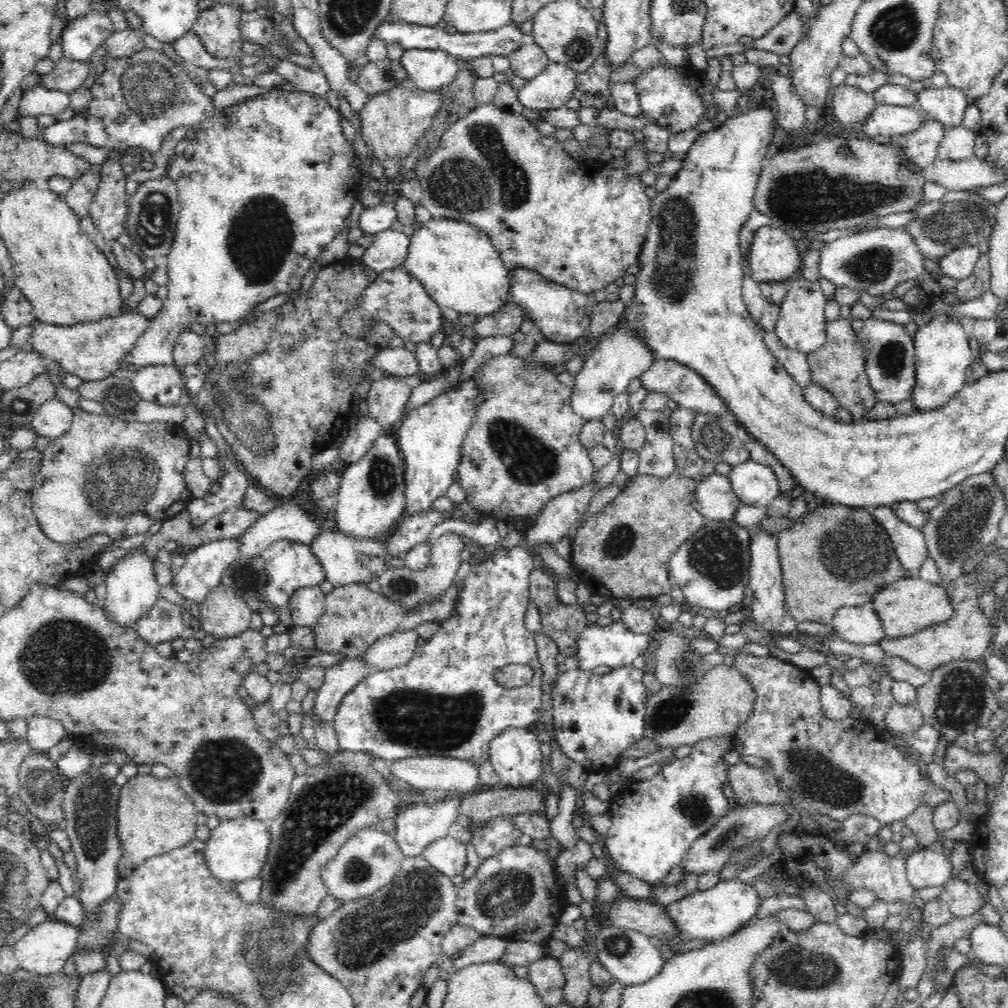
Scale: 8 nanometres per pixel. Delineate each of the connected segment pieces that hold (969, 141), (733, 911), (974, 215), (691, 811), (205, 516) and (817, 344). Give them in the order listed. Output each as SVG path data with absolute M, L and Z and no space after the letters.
M947 127L944 138L940 141L937 157L949 162L960 162L972 158L975 154L976 132L968 128Z
M735 877L730 881L720 881L709 890L697 889L693 894L687 895L672 905L665 906L669 916L677 922L676 927L678 927L679 934L676 937L662 940L661 943L657 942L664 962L670 961L676 954L680 954L676 953L674 948L683 938L684 940L699 938L706 942L716 942L728 938L728 935L734 934L746 922L755 918L762 901L753 884L744 884Z
M948 190L938 202L919 202L916 218L904 230L913 238L923 256L940 261L944 254L952 253L952 250L967 245L978 246L980 242L991 240L998 210L996 202L988 202L978 194L966 190Z
M720 735L702 739L694 743L691 753L683 758L673 758L649 780L628 781L625 790L615 793L609 801L608 814L612 825L608 834L602 837L603 843L610 851L611 874L619 872L632 874L650 884L664 880L675 866L680 866L693 843L701 836L710 833L720 818L730 810L728 798L724 796L724 784L728 784L730 766L724 762L724 754L732 750L732 736Z
M206 432L198 436L197 441L200 443L201 456L215 458L224 472L221 476L221 485L213 493L209 493L203 499L193 499L186 507L192 524L202 526L204 522L222 512L242 509L241 500L248 490L247 486L251 479L231 454L218 451L216 442Z
M803 278L794 279L789 291L780 305L780 316L776 322L775 333L788 349L797 349L802 353L814 353L822 349L826 342L825 309L827 298L824 296L819 282L810 282Z

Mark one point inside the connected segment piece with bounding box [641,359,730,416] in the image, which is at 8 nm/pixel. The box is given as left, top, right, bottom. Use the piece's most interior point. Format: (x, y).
(683, 385)

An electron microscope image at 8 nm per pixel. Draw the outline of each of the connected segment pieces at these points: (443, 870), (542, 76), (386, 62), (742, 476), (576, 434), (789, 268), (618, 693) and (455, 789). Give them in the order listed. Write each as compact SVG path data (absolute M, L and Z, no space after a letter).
M450 835L432 842L421 854L436 871L453 879L467 868L467 846Z
M548 62L538 76L517 90L518 100L532 110L552 110L566 105L577 89L577 73L559 62Z
M388 57L361 66L357 85L365 90L370 96L380 94L398 86L402 80L408 79L406 69L398 59L388 59Z
M752 459L734 466L729 477L733 490L746 505L767 508L782 494L772 468Z
M501 355L490 360L486 360L474 372L473 380L476 381L476 386L481 392L481 401L476 403L476 420L474 424L468 428L468 434L464 438L464 444L461 447L461 459L458 465L455 480L463 486L466 490L467 496L465 502L469 503L477 509L483 517L493 517L494 520L516 521L532 519L540 514L542 510L554 499L566 492L574 492L578 488L584 488L587 482L590 482L592 476L595 475L595 466L592 464L592 459L589 456L589 449L584 448L580 443L580 434L583 430L584 424L587 420L577 414L573 410L571 398L573 396L573 388L564 386L562 382L558 381L558 372L545 370L535 362L528 362L528 360L516 355Z
M763 226L750 237L750 276L758 282L786 282L800 268L796 242L782 227Z
M633 665L616 667L601 675L578 668L567 670L555 681L551 692L555 739L562 752L580 763L588 773L611 771L630 746L644 739L644 716L648 702L646 686L642 684L644 673Z
M415 756L388 761L387 767L400 777L400 781L408 782L412 787L424 790L446 790L455 795L467 795L480 785L478 765L468 760L444 756Z

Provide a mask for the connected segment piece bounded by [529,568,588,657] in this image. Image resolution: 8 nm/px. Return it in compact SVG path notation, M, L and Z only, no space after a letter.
M540 568L532 570L529 581L530 598L539 608L542 632L554 640L559 652L566 656L576 656L580 632L588 626L586 623L587 612L578 604L572 604L572 606L562 604L557 597L557 583L544 570Z

